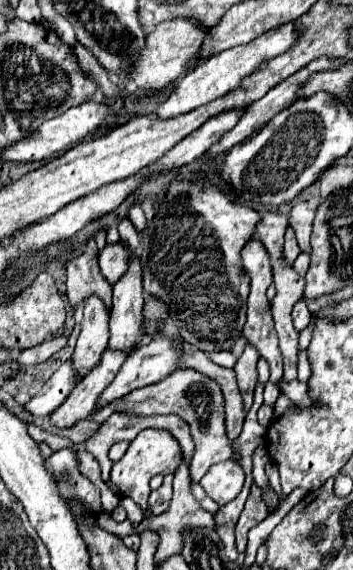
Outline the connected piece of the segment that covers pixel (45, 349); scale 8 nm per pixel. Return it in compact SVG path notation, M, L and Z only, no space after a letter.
M64 336L50 338L50 340L42 342L42 344L34 346L34 348L22 350L22 354L18 356L16 362L22 364L22 366L36 366L36 364L42 364L42 362L46 362L54 352L58 352L60 348L64 348L64 344L66 344L66 338L64 338Z

